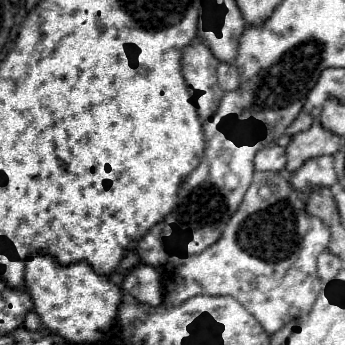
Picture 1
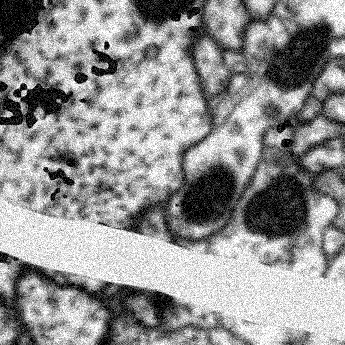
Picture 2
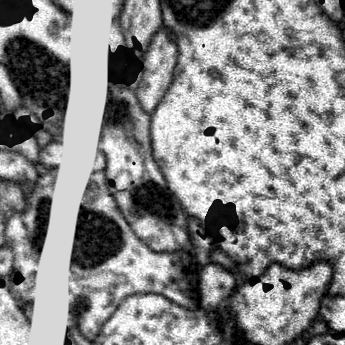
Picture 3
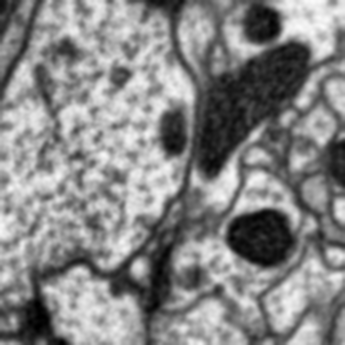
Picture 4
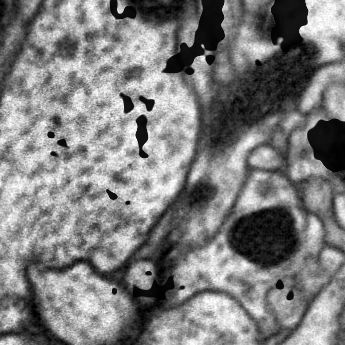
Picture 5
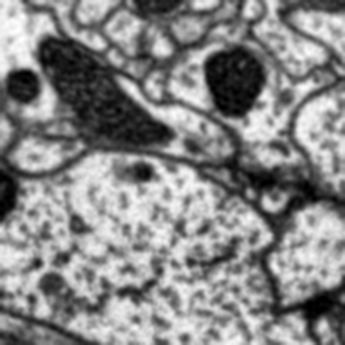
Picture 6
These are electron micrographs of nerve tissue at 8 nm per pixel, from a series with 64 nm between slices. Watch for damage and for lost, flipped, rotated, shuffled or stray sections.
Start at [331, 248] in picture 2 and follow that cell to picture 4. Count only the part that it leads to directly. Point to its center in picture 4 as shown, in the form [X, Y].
[337, 256]

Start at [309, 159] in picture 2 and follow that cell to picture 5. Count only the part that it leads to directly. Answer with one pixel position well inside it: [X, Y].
[313, 164]

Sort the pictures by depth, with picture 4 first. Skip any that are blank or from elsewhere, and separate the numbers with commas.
4, 6, 5, 3, 1, 2

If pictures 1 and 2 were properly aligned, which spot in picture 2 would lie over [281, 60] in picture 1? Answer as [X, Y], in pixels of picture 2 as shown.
[285, 45]

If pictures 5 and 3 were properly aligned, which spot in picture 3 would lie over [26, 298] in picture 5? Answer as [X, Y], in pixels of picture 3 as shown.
[327, 299]

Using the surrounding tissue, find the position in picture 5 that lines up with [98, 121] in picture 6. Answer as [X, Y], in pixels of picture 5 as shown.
[227, 100]

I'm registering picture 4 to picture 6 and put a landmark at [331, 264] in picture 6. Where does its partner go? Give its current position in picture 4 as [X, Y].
[75, 328]

